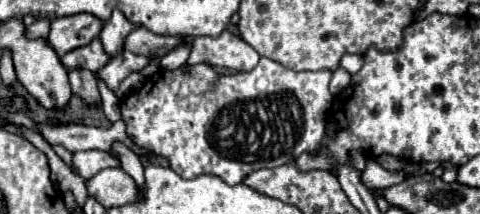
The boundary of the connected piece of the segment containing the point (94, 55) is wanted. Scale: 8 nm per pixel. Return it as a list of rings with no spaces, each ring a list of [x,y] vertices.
[[[95,38],[91,44],[87,44],[83,48],[75,48],[73,52],[67,52],[61,58],[61,62],[63,62],[63,66],[67,70],[85,68],[85,70],[97,72],[97,70],[101,70],[109,62],[109,56],[105,56],[105,50],[101,48],[99,38]]]

